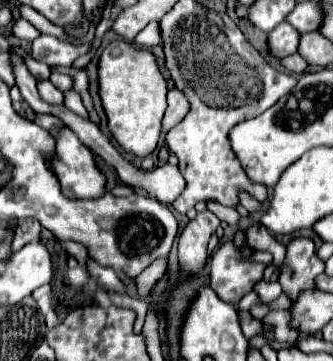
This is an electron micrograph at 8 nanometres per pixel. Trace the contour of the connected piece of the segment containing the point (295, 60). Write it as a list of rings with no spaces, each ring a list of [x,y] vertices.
[[[293,53],[293,55],[285,57],[285,59],[281,59],[281,65],[291,73],[303,73],[307,69],[307,61],[299,53]]]

